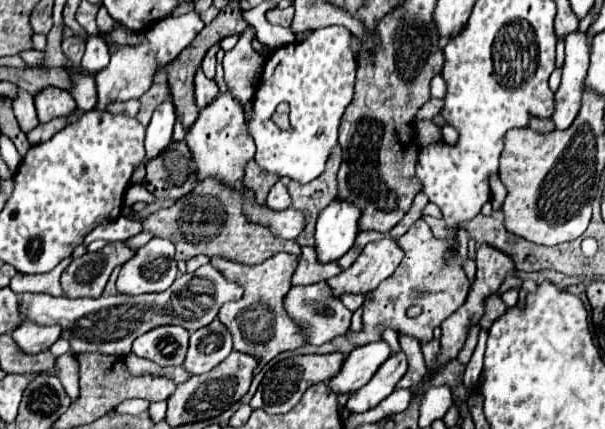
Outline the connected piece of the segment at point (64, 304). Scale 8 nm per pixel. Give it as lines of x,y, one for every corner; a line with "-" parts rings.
212,264
200,266
192,274
184,274
174,280
174,284
158,294
140,296
100,296
100,298
54,298
48,294
22,294
20,316
22,320
34,320
38,324
60,324
62,338
66,338
76,354
82,352
102,352
102,354
122,354
132,350
132,342
158,326
182,326
188,332
208,326
222,304
230,300
240,300
242,288
226,280

